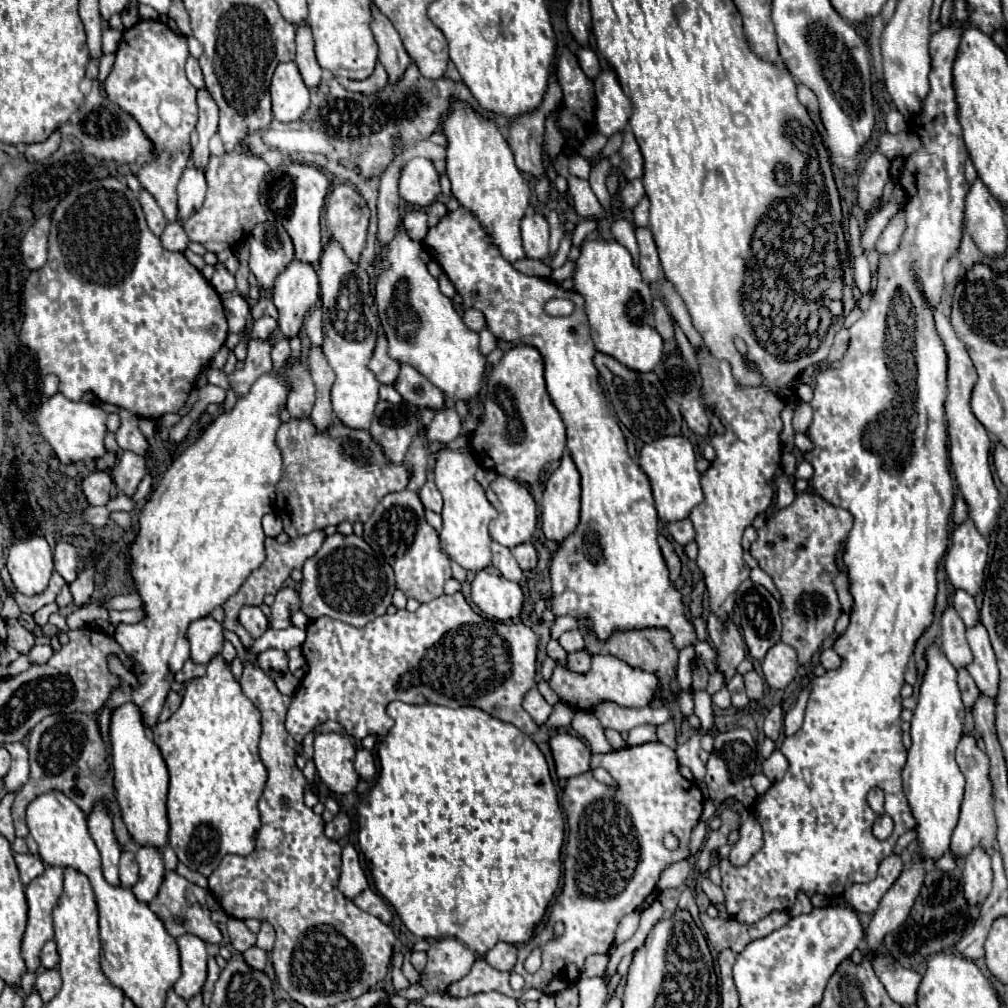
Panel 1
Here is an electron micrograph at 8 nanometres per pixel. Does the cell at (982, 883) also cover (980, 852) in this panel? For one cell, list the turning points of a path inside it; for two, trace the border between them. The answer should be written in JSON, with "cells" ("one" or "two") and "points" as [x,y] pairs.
{"cells":"one","points":[[983,882]]}

